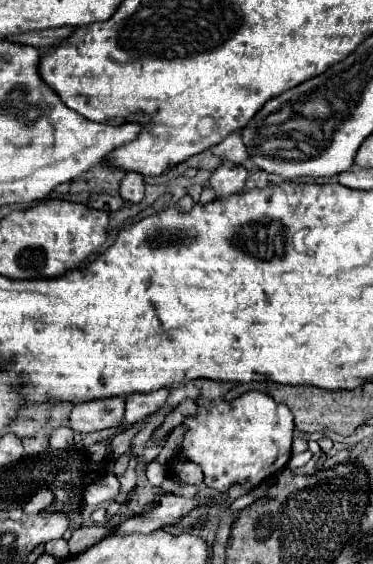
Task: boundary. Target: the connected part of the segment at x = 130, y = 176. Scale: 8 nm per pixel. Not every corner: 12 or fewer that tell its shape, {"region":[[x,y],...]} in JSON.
{"region":[[127,171],[119,195],[139,203],[145,193],[145,175]]}

